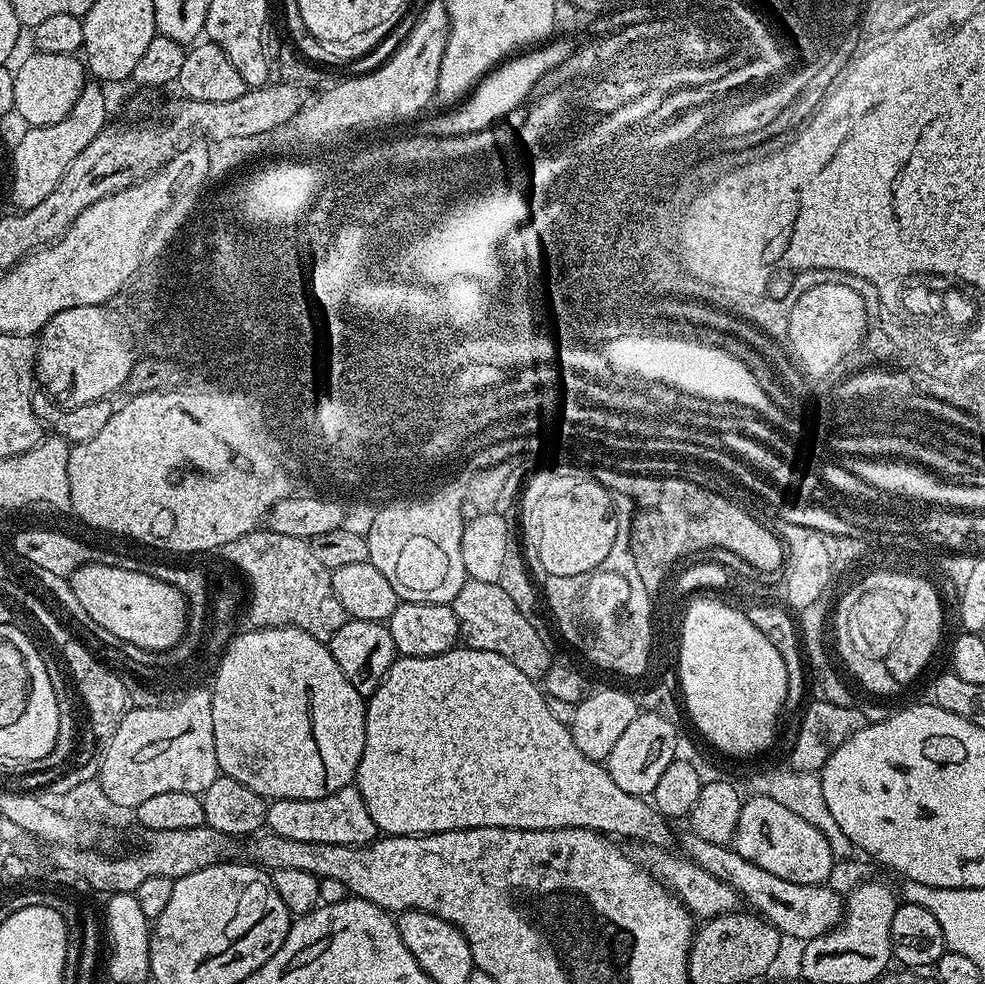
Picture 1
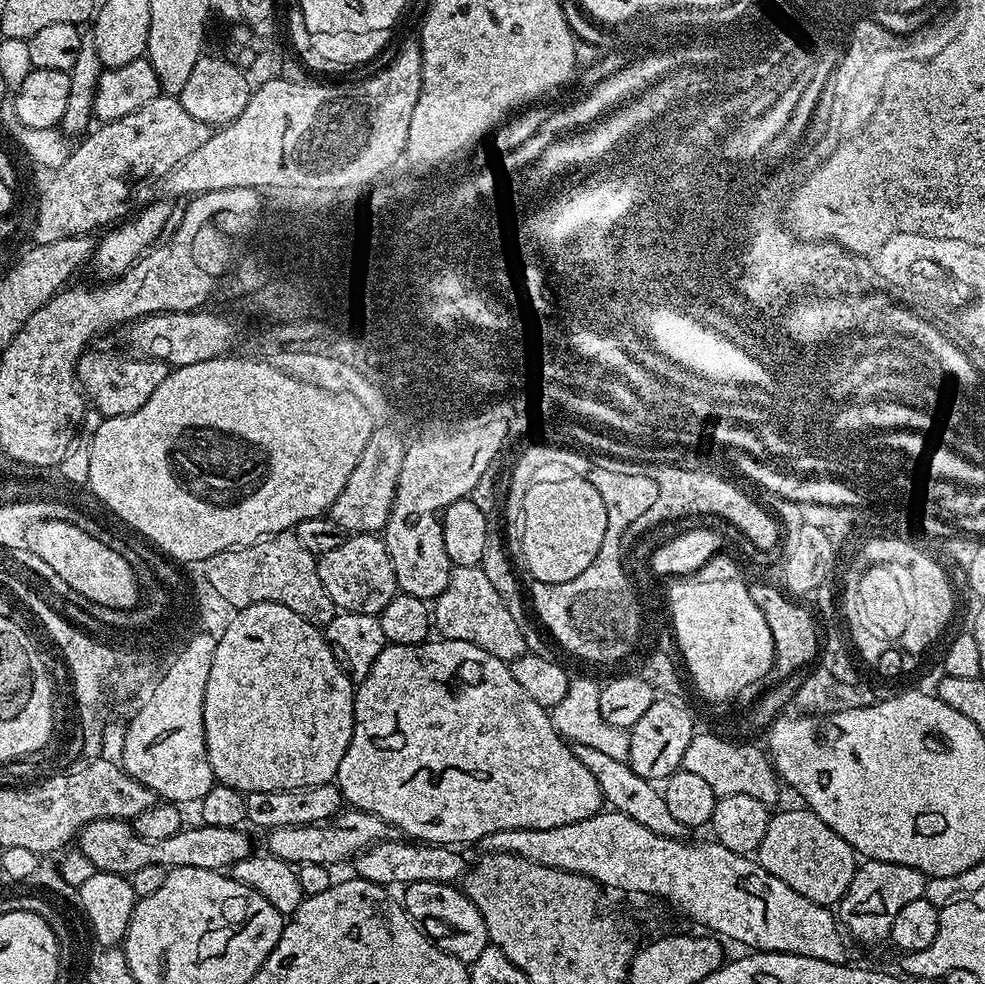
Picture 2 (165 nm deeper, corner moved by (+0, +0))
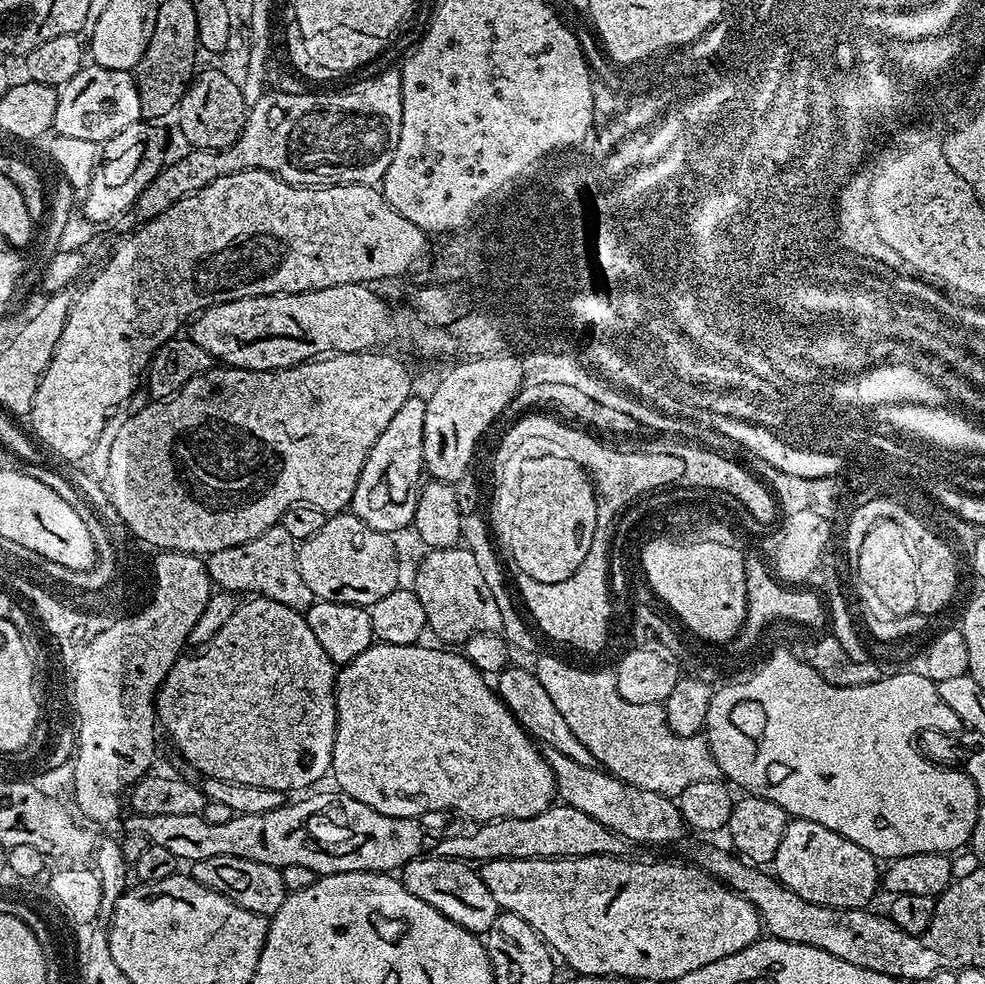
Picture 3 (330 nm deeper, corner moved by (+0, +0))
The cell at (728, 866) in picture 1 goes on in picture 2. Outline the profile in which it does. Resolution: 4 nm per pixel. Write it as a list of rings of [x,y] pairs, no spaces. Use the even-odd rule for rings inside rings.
[[[575,745],[576,756],[594,774],[594,782],[602,790],[607,807],[609,809],[626,814],[634,818],[634,822],[639,822],[641,826],[646,826],[646,830],[654,830],[654,834],[662,834],[666,838],[675,840],[685,839],[686,829],[674,814],[670,814],[670,809],[666,807],[666,798],[663,791],[653,781],[642,778],[634,774],[632,767],[624,760],[610,758],[606,754],[600,753],[599,750],[593,750],[590,746]]]

